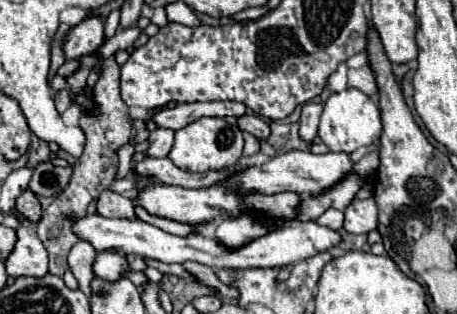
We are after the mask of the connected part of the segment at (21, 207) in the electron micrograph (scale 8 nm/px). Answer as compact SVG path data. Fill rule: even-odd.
M30 188L24 190L24 192L16 198L16 212L18 212L24 220L28 220L28 222L32 222L32 224L38 224L38 222L42 220L42 214L44 214L38 196L36 196Z

